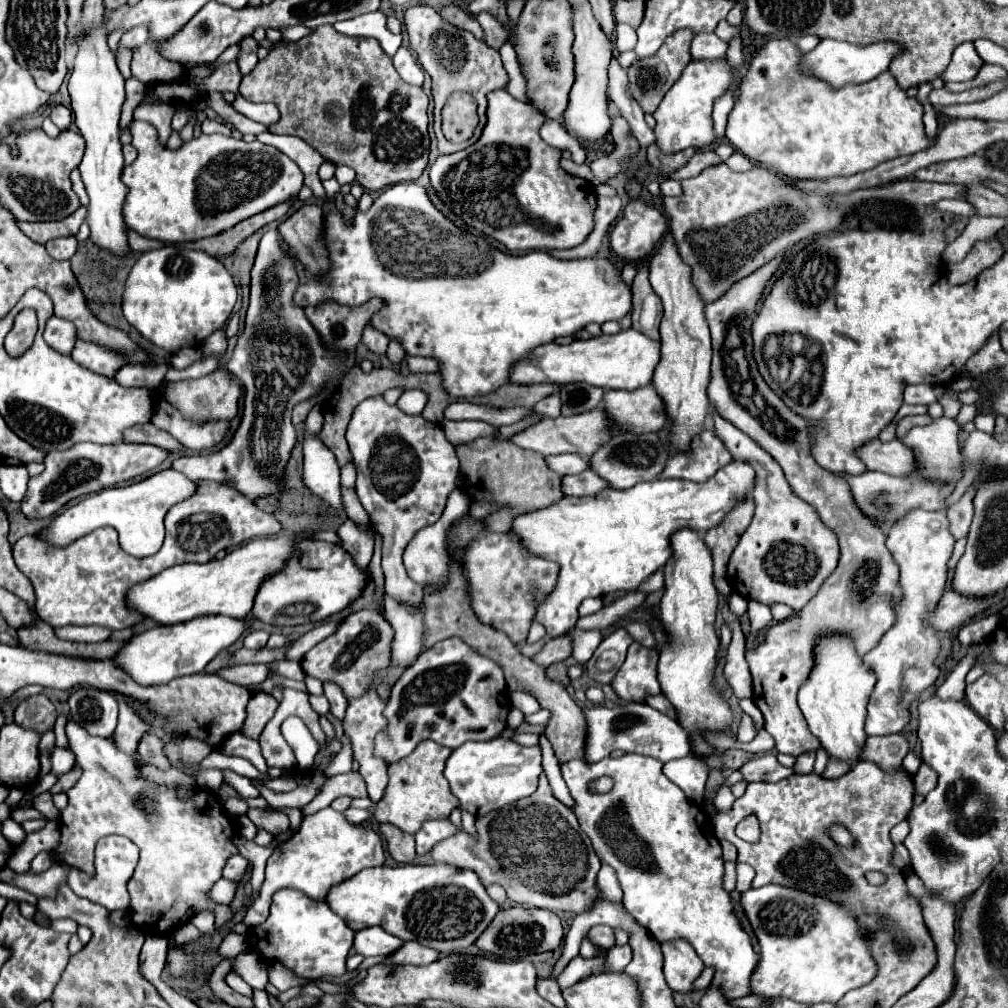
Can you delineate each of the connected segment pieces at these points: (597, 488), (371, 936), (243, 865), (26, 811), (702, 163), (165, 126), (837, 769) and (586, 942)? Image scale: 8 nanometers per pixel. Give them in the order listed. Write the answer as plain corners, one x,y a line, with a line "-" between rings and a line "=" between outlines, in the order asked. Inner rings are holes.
593,470
573,474
573,476
563,476
563,492
567,496
595,496
607,486
609,484
=
371,926
371,928
359,930
355,934
353,948
363,956
389,956
389,954
397,952
403,944
405,944
403,940
385,932
383,928
=
227,860
225,870
223,870
223,878
233,880
233,882
239,882
245,876
247,866
249,866
247,860
=
17,808
13,814
11,814
11,818
15,820
15,822
25,822
25,820
33,820
33,818
45,818
41,812
37,812
35,808
=
697,150
693,154
693,158
685,164
685,168
679,168
677,172
667,174
667,176
675,178
675,180
685,180
685,178
693,178
693,176
701,174
705,168
717,166
717,164
721,164
721,158
715,156
713,150
=
147,102
147,104
139,104
133,112
133,118
137,120
145,120
149,124
153,124
159,132
159,140
161,144
167,142
169,134
173,132
171,128
171,118
175,114
175,106
173,104
165,104
165,102
=
829,758
829,764
827,764
827,770
825,770
825,778
839,778
839,776
843,776
843,774
847,774
847,766
843,764
839,764
839,762
835,762
835,760
831,760
=
585,936
583,942
581,942
581,956
583,958
593,958
600,955
605,955
606,950
597,948
594,944
591,943
591,940

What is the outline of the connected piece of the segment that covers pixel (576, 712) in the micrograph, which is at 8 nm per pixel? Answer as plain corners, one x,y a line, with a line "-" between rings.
451,562
451,574
449,574
449,584
443,592
431,592
431,590
425,590
425,616
423,616
423,624
425,624
425,636
423,636
423,650
431,648
433,644
437,644
439,640
445,640
445,638
451,638
451,636
457,636
461,638
465,644
469,644
471,648
475,648
481,656
487,656
491,660
495,660
503,672
505,672
505,680
507,680
507,686
511,692
515,690
523,690
523,692
529,692
533,696
537,696
539,704
547,710
551,710
551,720
547,724
547,730
545,730
545,736
549,738
553,750
555,750
555,756
559,758
559,762
569,762
573,758
583,758
585,756
585,732
587,732
587,720
581,712
581,706
567,694
567,690
557,684
557,682
551,682
547,676
545,676
545,668
543,666
537,666
531,658
523,656
517,646
503,634
503,632
497,632
485,624
481,624
477,620
477,616
473,614
471,606
469,606
469,596
467,596
467,578
463,574
463,568
457,564
457,562

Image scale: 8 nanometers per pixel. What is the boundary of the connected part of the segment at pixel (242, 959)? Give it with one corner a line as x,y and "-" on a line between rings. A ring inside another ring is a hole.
241,952
235,958
235,972
241,974
241,978
257,990
265,990
269,978
267,978
267,964
261,956
253,952

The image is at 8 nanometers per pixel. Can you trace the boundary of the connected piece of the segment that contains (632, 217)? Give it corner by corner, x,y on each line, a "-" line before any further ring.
639,199
631,200
611,232
611,248
629,262
649,256
667,230
663,214

